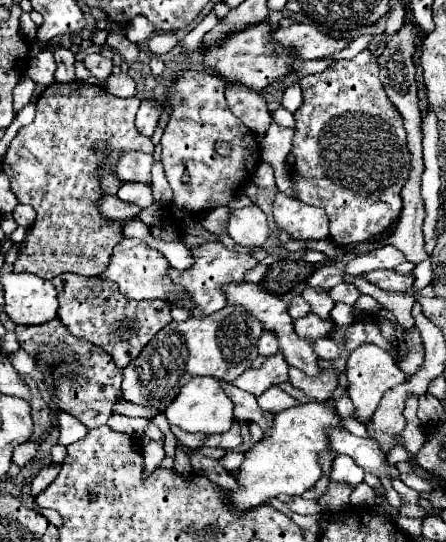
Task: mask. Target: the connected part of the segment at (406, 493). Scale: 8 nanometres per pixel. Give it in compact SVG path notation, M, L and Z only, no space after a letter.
M394 479L392 481L392 487L402 497L402 505L400 505L400 515L402 517L410 517L410 519L424 519L424 517L428 517L428 511L418 503L418 499L420 499L420 493L418 491L406 487L400 479Z

